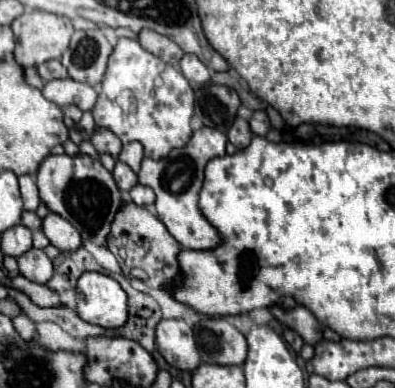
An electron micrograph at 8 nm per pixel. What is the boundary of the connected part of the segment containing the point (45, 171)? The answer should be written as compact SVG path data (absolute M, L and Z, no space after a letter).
M88 154L46 156L42 166L38 168L36 184L42 202L52 212L68 220L82 234L82 242L94 242L96 246L106 246L110 226L118 210L122 210L124 200L112 174L96 158Z

